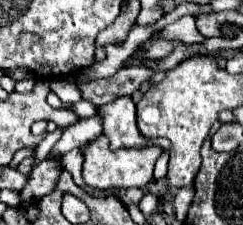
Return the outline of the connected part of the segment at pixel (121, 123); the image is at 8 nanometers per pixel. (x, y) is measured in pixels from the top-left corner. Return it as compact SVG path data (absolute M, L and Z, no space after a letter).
M122 96L106 106L100 106L98 116L102 120L102 134L110 140L112 150L144 146L160 146L164 150L170 148L170 142L164 138L148 140L140 134L136 126L136 104L130 96Z

